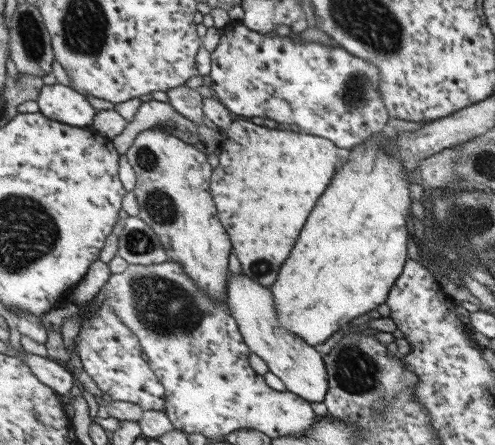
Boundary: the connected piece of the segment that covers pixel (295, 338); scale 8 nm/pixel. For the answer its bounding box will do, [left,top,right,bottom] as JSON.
[225,273,329,402]

